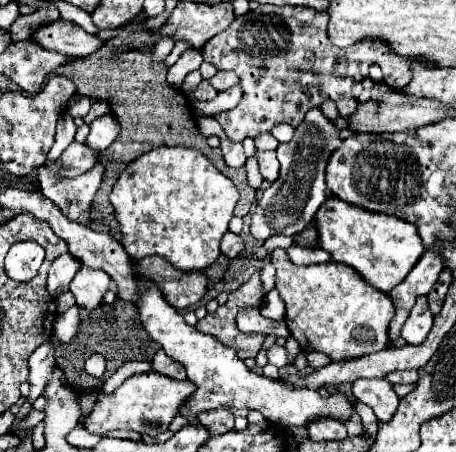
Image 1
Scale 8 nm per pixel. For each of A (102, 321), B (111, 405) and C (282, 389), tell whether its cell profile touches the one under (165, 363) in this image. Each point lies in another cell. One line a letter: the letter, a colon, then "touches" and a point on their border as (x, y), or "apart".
A: touches (154, 354)
B: touches (168, 376)
C: touches (176, 362)

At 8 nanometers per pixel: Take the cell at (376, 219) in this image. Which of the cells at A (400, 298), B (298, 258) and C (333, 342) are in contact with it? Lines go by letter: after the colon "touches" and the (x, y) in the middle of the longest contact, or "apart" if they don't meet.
A: touches (409, 272)
B: touches (326, 252)
C: touches (360, 276)

